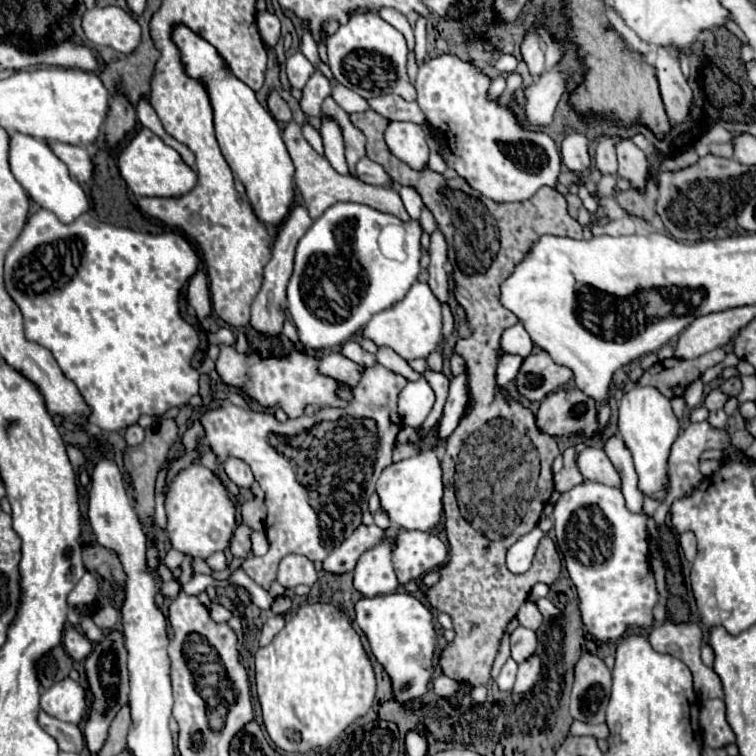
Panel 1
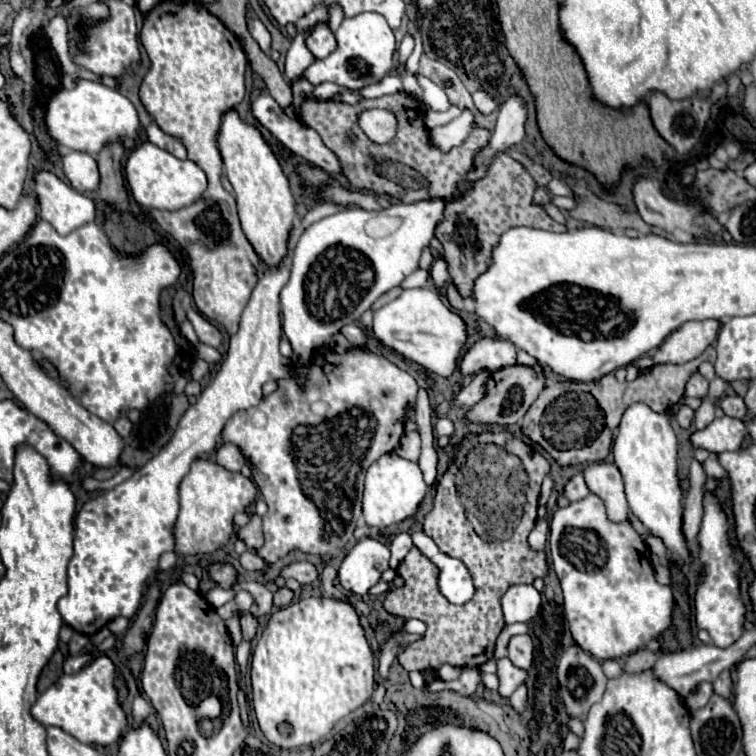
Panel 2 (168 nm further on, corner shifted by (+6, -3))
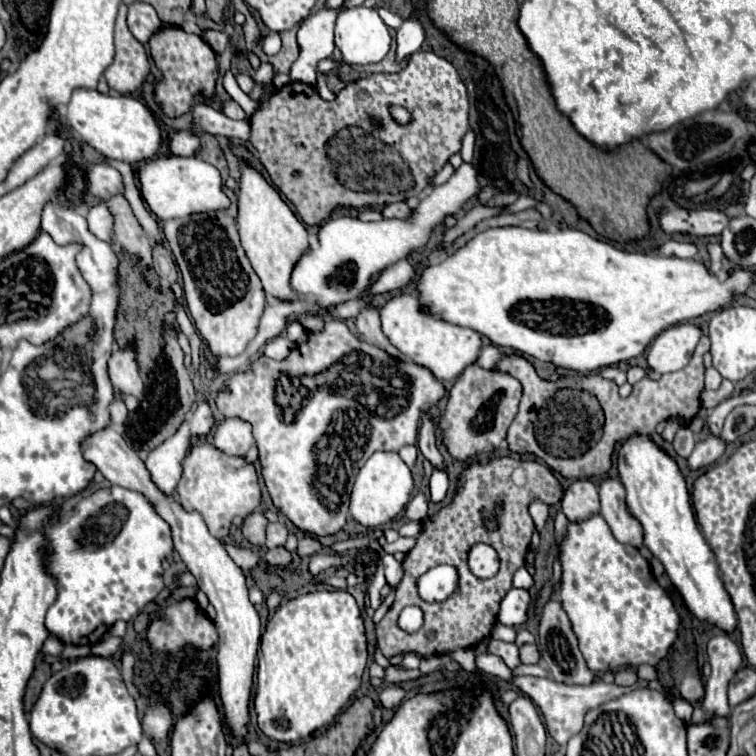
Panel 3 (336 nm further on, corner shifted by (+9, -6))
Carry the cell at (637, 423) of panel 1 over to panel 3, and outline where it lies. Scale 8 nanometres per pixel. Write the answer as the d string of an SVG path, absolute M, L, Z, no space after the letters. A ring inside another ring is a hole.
M630 437L618 453L618 471L626 487L626 503L630 513L644 527L644 545L664 565L672 585L682 595L688 611L704 623L712 623L724 633L734 633L736 613L730 595L718 575L718 565L710 545L700 533L686 483L672 457L658 449L648 437Z

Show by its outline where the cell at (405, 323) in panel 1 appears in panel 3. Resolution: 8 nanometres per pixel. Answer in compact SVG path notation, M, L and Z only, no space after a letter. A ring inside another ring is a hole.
M408 293L390 299L382 307L380 319L382 319L382 331L388 337L388 341L400 353L408 355L414 363L428 367L442 381L454 381L480 355L480 347L482 347L480 335L474 329L454 327L452 323L424 315L418 307L418 301Z

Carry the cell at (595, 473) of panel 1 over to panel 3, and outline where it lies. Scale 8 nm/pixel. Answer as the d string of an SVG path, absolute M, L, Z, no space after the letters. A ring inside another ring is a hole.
M604 479L600 483L598 491L600 491L600 503L602 503L600 515L606 519L614 537L620 543L640 549L644 543L642 525L638 523L636 517L630 515L630 511L626 507L624 485L618 479Z

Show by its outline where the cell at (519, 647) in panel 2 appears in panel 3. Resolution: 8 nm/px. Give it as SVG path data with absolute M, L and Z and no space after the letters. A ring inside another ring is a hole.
M524 645L524 647L520 647L520 659L522 659L522 663L526 663L526 665L538 663L538 661L540 661L538 647L536 647L536 645Z

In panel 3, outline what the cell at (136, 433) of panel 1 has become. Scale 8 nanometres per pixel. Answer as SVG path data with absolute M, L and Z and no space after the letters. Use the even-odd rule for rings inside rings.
M116 397L116 399L112 401L112 405L110 405L110 415L112 415L112 421L114 421L114 423L124 423L124 421L126 421L128 411L126 411L126 405L124 405L124 399L122 399L122 397Z

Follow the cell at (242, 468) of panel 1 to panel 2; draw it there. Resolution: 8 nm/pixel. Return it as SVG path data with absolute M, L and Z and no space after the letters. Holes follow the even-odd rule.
M221 444L217 448L217 464L223 466L229 472L241 472L241 468L245 466L245 456L241 454L241 450L233 444Z

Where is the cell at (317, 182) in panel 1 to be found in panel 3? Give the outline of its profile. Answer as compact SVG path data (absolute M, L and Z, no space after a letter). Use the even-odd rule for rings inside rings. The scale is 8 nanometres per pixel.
M392 203L392 205L386 205L384 211L382 211L384 217L396 217L396 219L406 219L410 215L410 207L406 203Z

